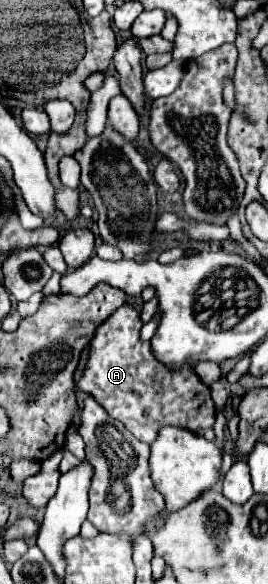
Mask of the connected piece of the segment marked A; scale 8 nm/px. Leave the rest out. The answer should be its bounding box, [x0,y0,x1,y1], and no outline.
[77,305,215,445]

